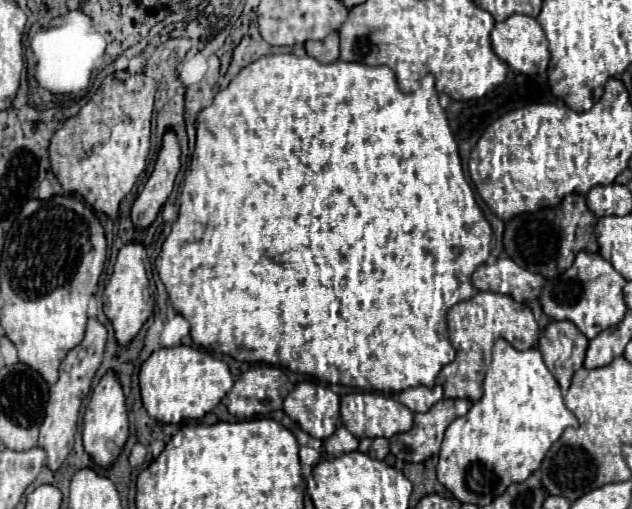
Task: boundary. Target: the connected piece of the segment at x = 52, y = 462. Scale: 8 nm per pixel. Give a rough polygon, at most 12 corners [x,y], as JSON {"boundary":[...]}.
{"boundary":[[88,319],[50,387],[38,445],[56,471],[72,451],[82,395],[102,357],[106,327]]}

